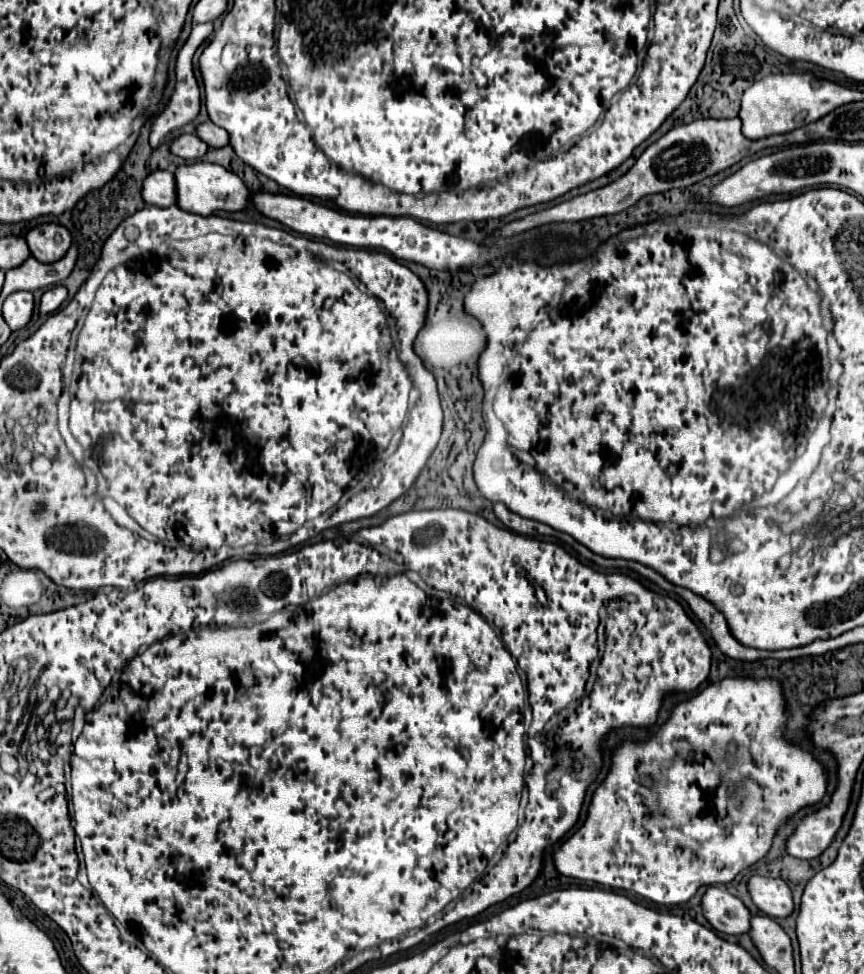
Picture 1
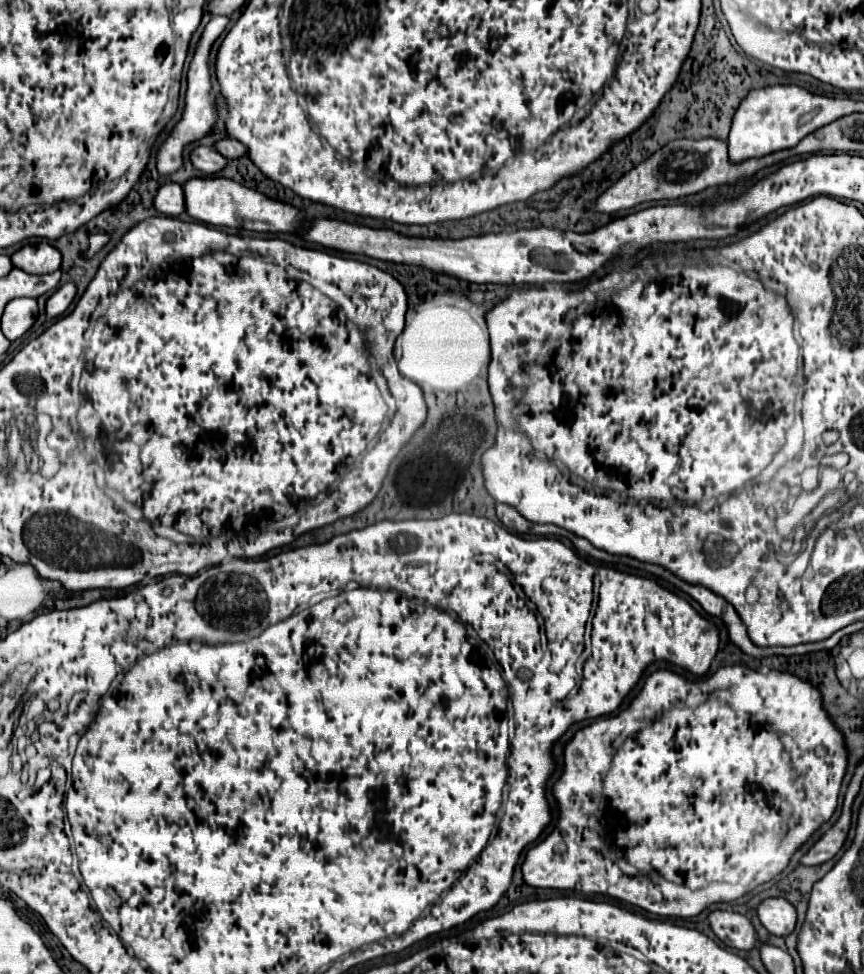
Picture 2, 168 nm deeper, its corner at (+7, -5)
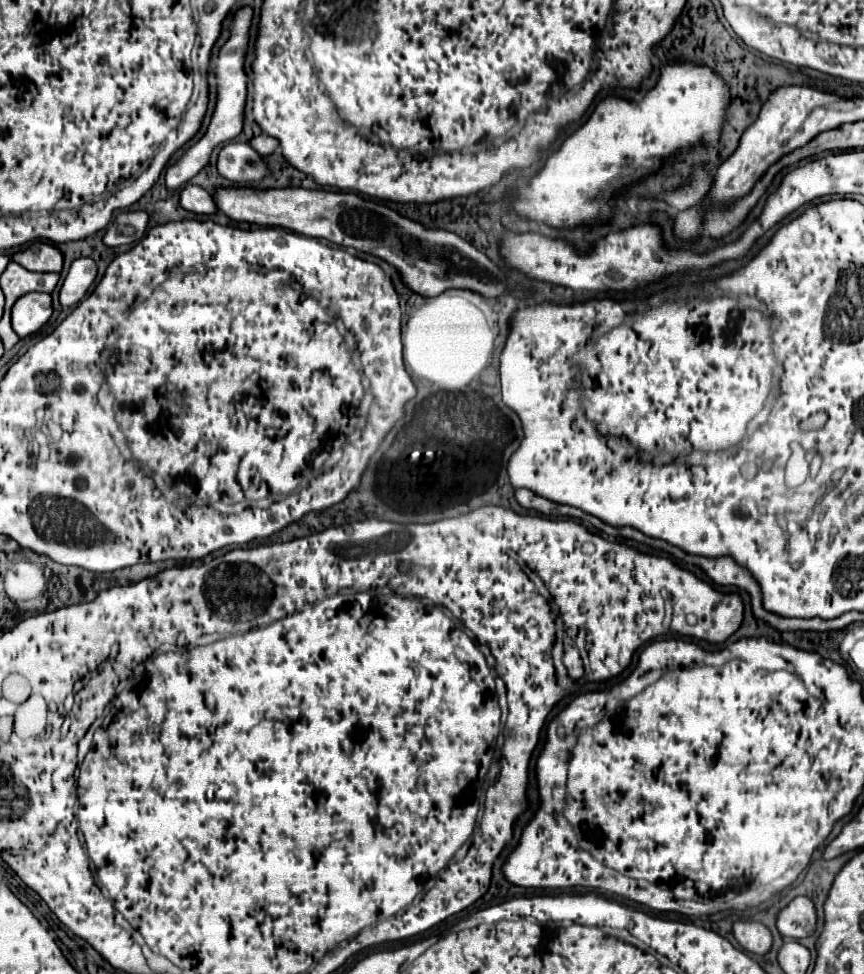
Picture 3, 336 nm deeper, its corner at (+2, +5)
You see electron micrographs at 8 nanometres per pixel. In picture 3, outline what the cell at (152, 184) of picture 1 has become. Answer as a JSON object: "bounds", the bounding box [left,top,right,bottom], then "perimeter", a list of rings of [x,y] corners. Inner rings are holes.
{"bounds":[179,184,217,214],"perimeter":[[[185,184],[179,190],[179,202],[185,210],[191,210],[195,214],[213,214],[213,212],[217,212],[215,202],[209,196],[209,192],[203,190],[201,186],[195,186],[195,184]]]}

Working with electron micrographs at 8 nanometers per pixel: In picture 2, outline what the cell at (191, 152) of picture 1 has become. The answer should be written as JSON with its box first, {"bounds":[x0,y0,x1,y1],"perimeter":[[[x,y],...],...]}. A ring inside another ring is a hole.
{"bounds":[190,146,228,174],"perimeter":[[[198,146],[198,148],[194,148],[192,150],[192,154],[190,154],[190,160],[192,160],[192,164],[198,168],[198,170],[202,170],[204,174],[218,174],[220,170],[224,170],[226,168],[226,164],[228,164],[228,160],[218,152],[218,150],[214,150],[214,148],[208,148],[208,146]]]}

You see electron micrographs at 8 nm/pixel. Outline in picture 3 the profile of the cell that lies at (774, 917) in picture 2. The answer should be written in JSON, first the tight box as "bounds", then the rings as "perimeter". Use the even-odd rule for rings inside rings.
{"bounds":[777,896,817,938],"perimeter":[[[795,896],[777,914],[777,930],[787,938],[805,938],[815,932],[817,914],[807,896]]]}

